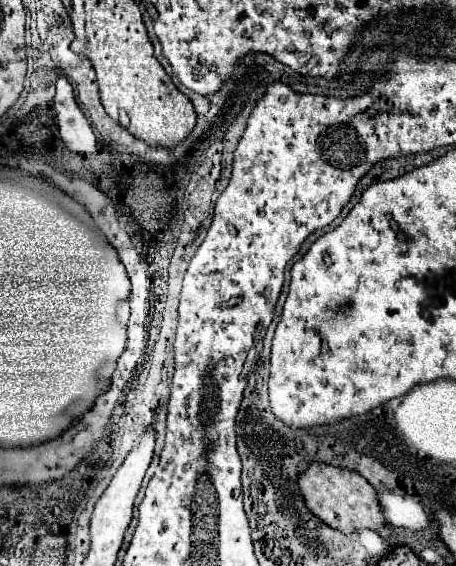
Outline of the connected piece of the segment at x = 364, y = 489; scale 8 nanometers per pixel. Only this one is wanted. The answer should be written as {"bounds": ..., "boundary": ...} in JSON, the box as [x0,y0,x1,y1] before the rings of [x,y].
{"bounds":[298,460,384,534],"boundary":[[[314,460],[312,464],[308,464],[304,472],[300,472],[298,478],[300,478],[298,480],[300,494],[308,510],[314,516],[318,516],[322,522],[326,522],[328,526],[346,534],[354,532],[356,528],[378,530],[380,526],[384,526],[384,516],[378,508],[376,490],[358,472]]]}

